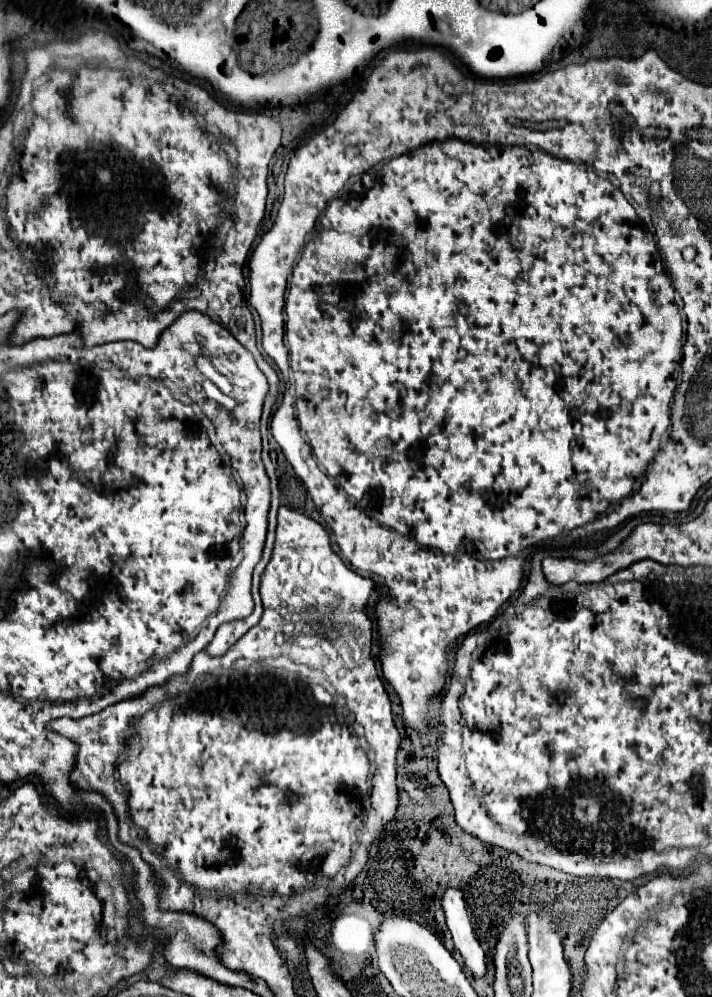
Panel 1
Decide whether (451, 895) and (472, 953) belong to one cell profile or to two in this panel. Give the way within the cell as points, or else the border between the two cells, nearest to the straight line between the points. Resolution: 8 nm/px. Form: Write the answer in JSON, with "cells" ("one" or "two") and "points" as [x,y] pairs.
{"cells":"one","points":[[456,900]]}

